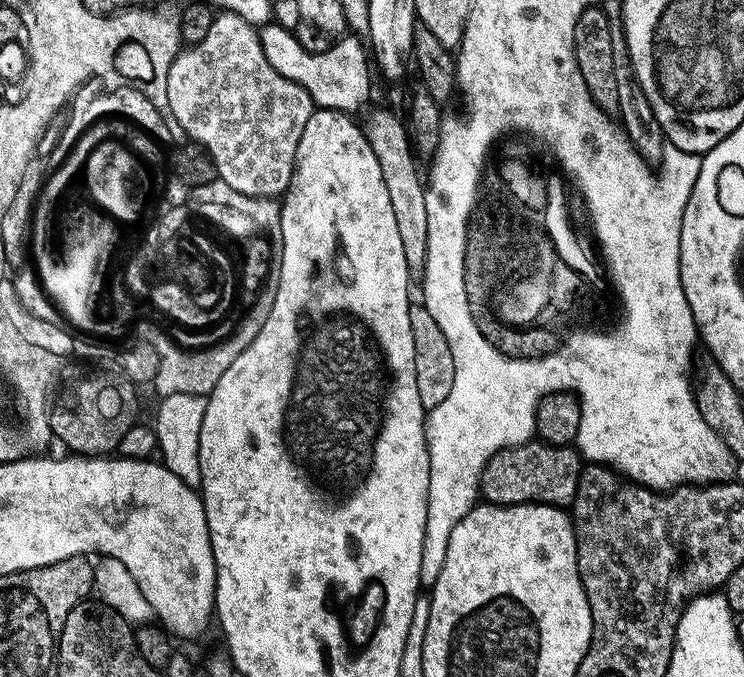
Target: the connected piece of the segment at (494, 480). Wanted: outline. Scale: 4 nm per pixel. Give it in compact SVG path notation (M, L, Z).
M529 439L526 444L503 448L486 462L480 479L480 494L490 504L552 504L567 509L578 490L582 457L575 447L546 444Z

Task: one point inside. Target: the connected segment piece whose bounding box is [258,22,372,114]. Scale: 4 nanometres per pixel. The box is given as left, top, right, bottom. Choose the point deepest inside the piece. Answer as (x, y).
(337, 80)

